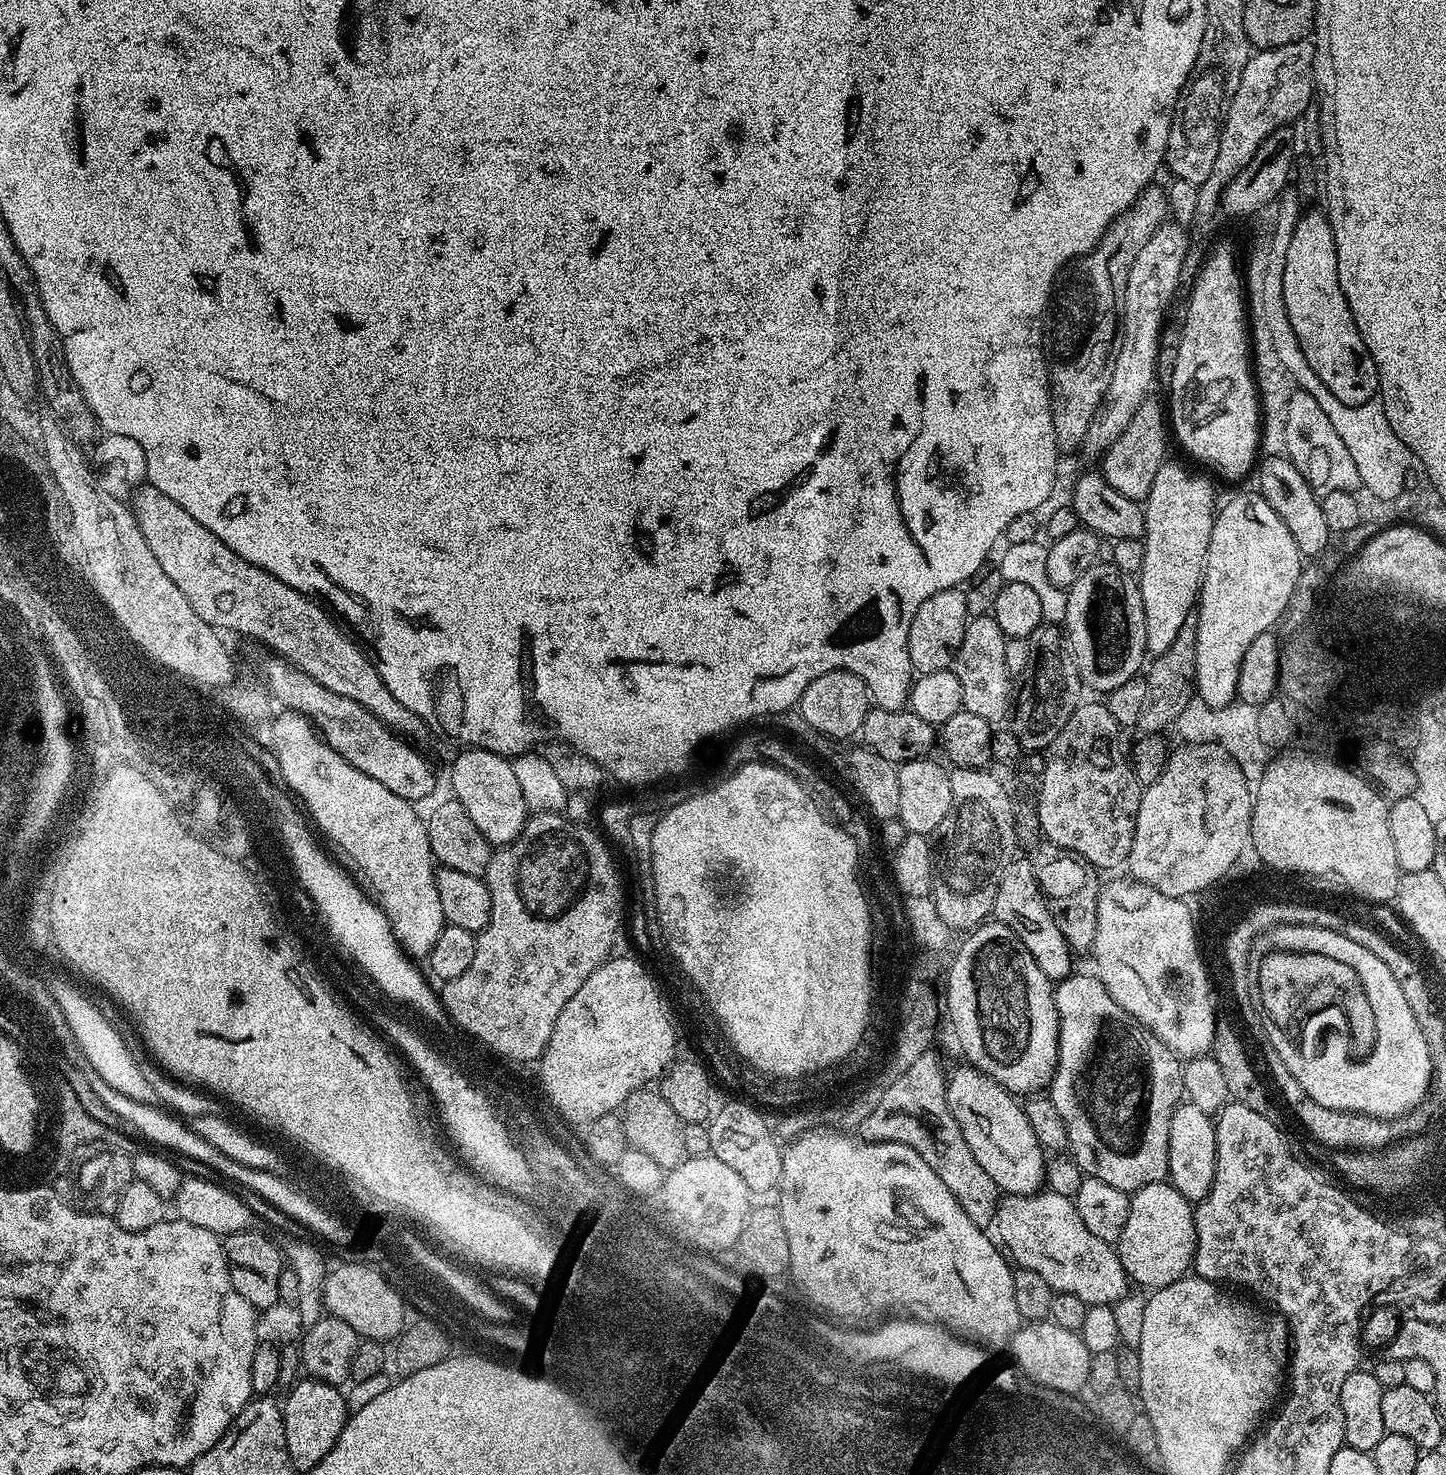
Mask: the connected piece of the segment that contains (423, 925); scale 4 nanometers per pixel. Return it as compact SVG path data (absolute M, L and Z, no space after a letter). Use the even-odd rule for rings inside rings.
M281 711L273 719L270 740L271 736L283 783L293 788L298 800L300 795L317 826L356 867L364 892L384 912L404 952L412 958L427 958L445 928L436 885L438 864L433 859L427 823L422 816L420 820L409 801L390 794L382 782L374 782L350 766L324 741L307 716ZM375 848L376 856L368 856Z

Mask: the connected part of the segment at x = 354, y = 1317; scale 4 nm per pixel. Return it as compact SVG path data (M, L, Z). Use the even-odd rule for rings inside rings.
M338 1266L324 1278L324 1307L327 1315L337 1316L352 1326L360 1338L392 1342L404 1331L402 1326L402 1298L386 1286L386 1278L381 1278L374 1270Z

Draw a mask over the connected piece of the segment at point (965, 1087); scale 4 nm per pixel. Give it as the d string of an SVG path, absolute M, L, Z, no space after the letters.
M960 1062L953 1072L951 1069L947 1073L946 1098L950 1114L958 1130L962 1130L962 1138L966 1138L966 1146L970 1146L978 1166L994 1178L1001 1193L1033 1196L1045 1187L1045 1148L1039 1144L1030 1126L1023 1103L1013 1093L971 1064Z

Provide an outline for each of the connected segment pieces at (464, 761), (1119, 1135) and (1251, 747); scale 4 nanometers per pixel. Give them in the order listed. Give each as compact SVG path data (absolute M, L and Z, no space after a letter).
M469 747L462 751L450 770L453 795L466 808L468 816L489 844L496 848L505 847L520 836L528 817L528 807L512 763L484 748Z
M1071 974L1055 985L1056 1009L1058 1010L1058 1022L1060 1023L1060 1053L1056 1063L1056 1072L1052 1075L1050 1085L1050 1097L1054 1106L1062 1116L1068 1135L1068 1148L1071 1159L1075 1161L1085 1177L1101 1179L1109 1186L1127 1194L1133 1194L1148 1183L1163 1181L1168 1174L1168 1155L1170 1154L1170 1122L1174 1118L1174 1110L1182 1103L1185 1095L1183 1086L1182 1064L1176 1053L1169 1050L1160 1039L1146 1026L1142 1026L1106 990L1106 986L1095 975L1077 976Z
M1191 700L1186 709L1169 725L1171 732L1185 745L1190 744L1215 744L1220 752L1226 756L1226 763L1233 763L1232 768L1239 773L1239 785L1244 785L1244 790L1253 789L1256 784L1256 772L1254 774L1254 756L1264 751L1260 733L1262 714L1255 704L1231 704L1225 709L1211 708L1201 701Z

